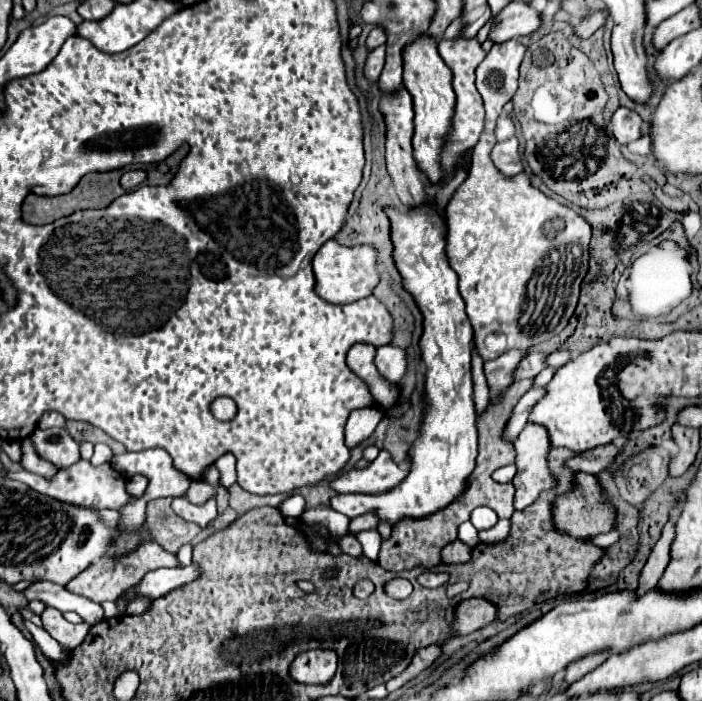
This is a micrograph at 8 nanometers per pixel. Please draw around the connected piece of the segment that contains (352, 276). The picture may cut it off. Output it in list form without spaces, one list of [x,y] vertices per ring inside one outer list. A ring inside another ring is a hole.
[[[332,238],[323,243],[323,247],[313,257],[315,273],[315,293],[329,303],[353,303],[371,295],[371,289],[377,285],[379,275],[375,271],[375,251],[369,245],[345,247]]]

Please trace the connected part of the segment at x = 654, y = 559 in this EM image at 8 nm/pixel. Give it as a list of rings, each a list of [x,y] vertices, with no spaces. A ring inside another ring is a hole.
[[[681,499],[681,501],[673,507],[673,511],[671,511],[671,515],[669,515],[669,519],[667,519],[667,523],[665,523],[665,527],[663,527],[661,539],[659,539],[659,541],[655,543],[655,547],[651,549],[651,555],[649,555],[643,571],[641,571],[639,587],[653,587],[655,583],[659,583],[659,579],[661,579],[667,563],[669,563],[671,543],[673,543],[673,539],[675,539],[675,523],[677,523],[677,519],[679,519],[683,501],[685,501],[685,499]]]

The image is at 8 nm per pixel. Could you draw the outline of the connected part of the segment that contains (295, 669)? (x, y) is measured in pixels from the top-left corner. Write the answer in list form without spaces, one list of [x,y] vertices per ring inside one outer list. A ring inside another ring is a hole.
[[[309,649],[297,655],[289,667],[289,675],[299,683],[325,685],[333,679],[337,669],[337,655],[329,649]]]

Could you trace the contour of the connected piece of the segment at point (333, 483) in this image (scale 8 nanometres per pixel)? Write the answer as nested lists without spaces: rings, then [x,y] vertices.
[[[381,451],[365,469],[351,469],[331,479],[329,487],[337,493],[383,493],[395,487],[403,475],[407,475],[407,469],[401,469],[387,451]]]

